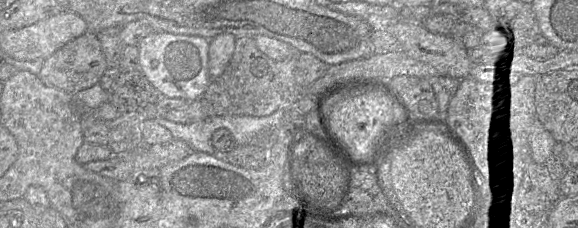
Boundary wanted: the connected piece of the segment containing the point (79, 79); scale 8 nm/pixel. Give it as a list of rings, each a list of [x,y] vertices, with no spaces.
[[[86,32],[46,59],[38,77],[46,86],[61,89],[69,94],[76,94],[99,83],[107,68],[108,65],[96,34]]]

